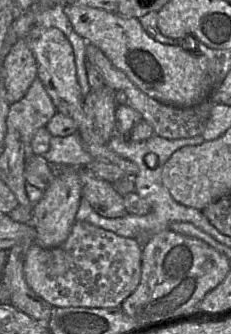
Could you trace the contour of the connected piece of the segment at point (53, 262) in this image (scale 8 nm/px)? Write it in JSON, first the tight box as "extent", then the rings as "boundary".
{"extent":[24,221,142,307],"boundary":[[[85,221],[75,222],[67,240],[56,248],[34,244],[24,261],[24,277],[31,290],[53,307],[119,307],[138,287],[142,270],[142,246],[135,239],[116,235]]]}

